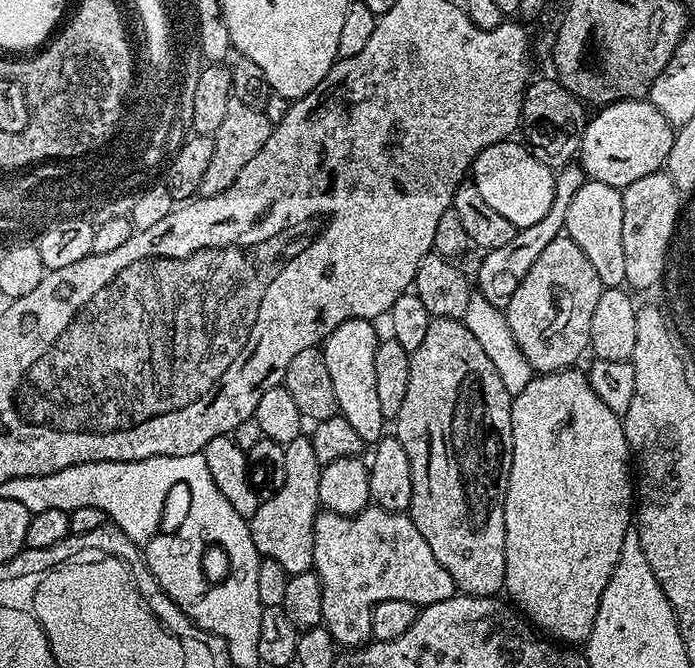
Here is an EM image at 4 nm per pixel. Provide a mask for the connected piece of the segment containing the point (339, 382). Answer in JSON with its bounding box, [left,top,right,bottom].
[322,320,386,445]

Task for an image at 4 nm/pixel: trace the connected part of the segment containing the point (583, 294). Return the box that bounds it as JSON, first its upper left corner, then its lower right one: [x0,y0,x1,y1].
[506,234,602,373]

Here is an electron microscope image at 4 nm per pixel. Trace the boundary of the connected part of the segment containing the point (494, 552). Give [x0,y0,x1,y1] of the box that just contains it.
[394,318,512,596]

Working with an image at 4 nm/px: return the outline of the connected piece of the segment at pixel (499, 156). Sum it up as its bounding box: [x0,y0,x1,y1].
[470,138,556,230]

